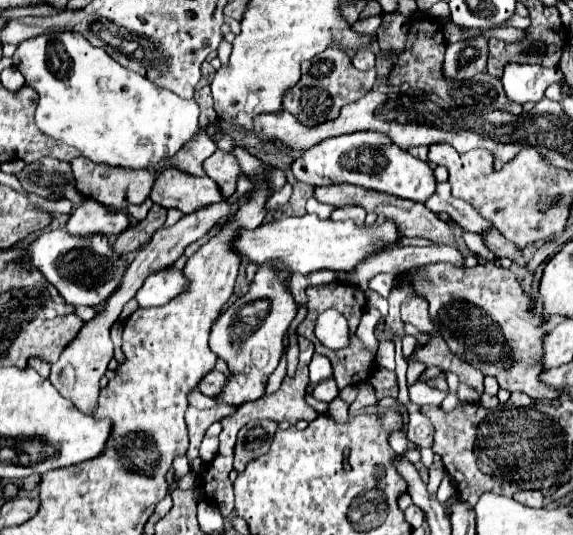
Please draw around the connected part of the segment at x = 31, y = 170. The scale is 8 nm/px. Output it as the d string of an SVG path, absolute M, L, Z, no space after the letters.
M42 158L26 164L16 178L20 180L26 192L38 194L46 200L68 198L78 206L84 196L74 188L74 178L70 176L70 164L56 158Z

